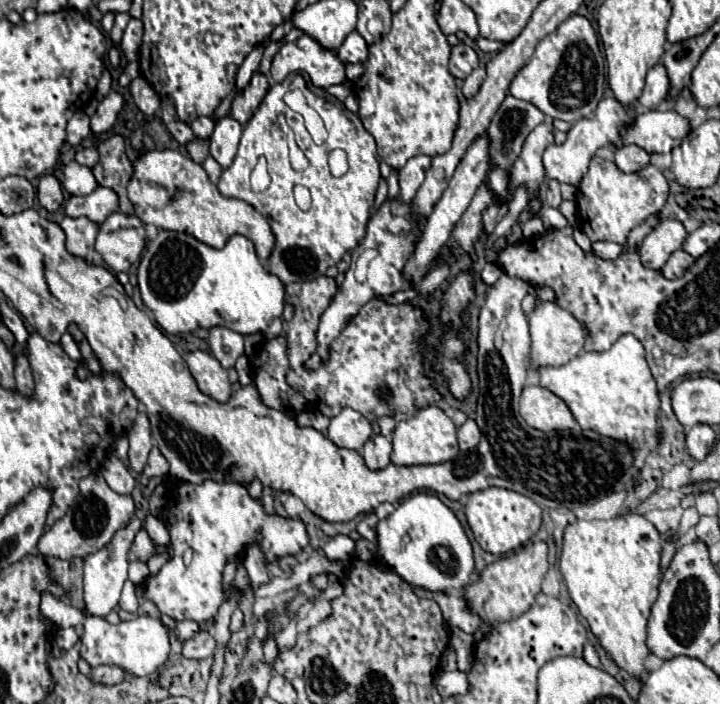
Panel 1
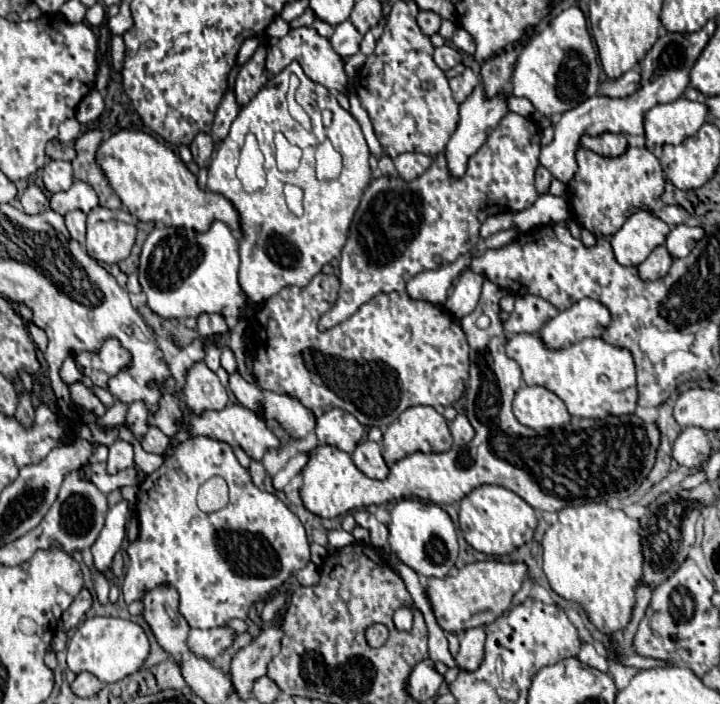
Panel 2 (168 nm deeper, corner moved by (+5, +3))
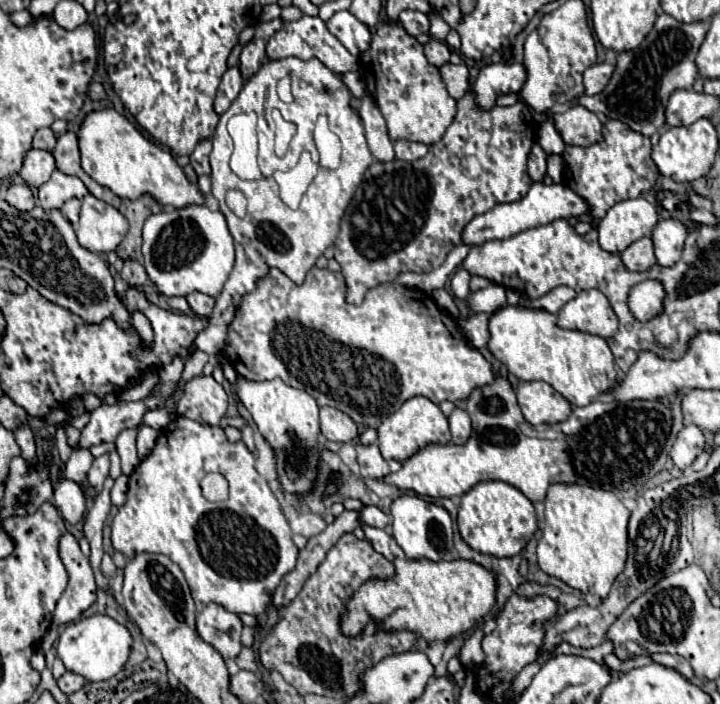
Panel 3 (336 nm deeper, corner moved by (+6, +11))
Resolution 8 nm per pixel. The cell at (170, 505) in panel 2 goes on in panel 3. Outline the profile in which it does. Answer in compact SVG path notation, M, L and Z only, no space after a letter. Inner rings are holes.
M177 415L165 429L159 431L151 453L129 475L127 501L119 507L111 525L111 541L117 551L127 557L133 553L163 553L177 563L191 587L197 611L217 601L233 613L261 615L271 603L273 591L281 577L297 563L299 549L291 541L289 523L281 511L277 497L271 493L267 481L255 471L255 457L243 441L229 443L223 427L209 427ZM207 473L221 473L229 481L229 499L223 503L209 503L201 495L201 479Z

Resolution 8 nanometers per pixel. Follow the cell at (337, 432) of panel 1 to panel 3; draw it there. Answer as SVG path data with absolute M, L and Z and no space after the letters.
M321 407L319 409L319 423L321 423L321 433L329 441L339 441L339 443L353 443L357 437L357 425L353 419L339 409L333 407Z

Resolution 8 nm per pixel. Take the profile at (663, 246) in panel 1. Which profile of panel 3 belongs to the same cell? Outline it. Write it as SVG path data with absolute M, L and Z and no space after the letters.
M645 197L621 201L613 205L597 223L599 245L605 251L621 253L625 245L631 245L641 237L649 237L655 223L655 205L651 205Z

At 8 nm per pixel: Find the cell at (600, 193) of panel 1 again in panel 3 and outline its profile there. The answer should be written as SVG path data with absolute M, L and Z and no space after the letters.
M611 119L603 125L603 141L589 147L565 147L563 159L567 165L567 185L581 193L593 205L591 217L601 219L609 207L619 201L641 197L641 193L649 193L653 189L659 169L651 159L651 141L649 137L629 129L629 125Z

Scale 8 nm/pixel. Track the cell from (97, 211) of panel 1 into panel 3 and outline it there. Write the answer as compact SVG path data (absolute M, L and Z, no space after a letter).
M59 169L53 171L51 179L43 185L37 187L37 199L39 205L47 211L47 209L59 209L65 201L69 201L71 197L83 199L85 193L89 193L83 185L83 181L79 177L71 177L61 173Z

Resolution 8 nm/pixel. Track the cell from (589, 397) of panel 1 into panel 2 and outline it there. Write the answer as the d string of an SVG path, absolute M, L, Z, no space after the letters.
M512 335L506 353L514 357L528 385L542 385L556 393L570 415L604 419L608 415L634 413L638 405L636 365L632 353L624 347L614 347L602 339L584 339L572 347L552 351L546 349L538 335Z

